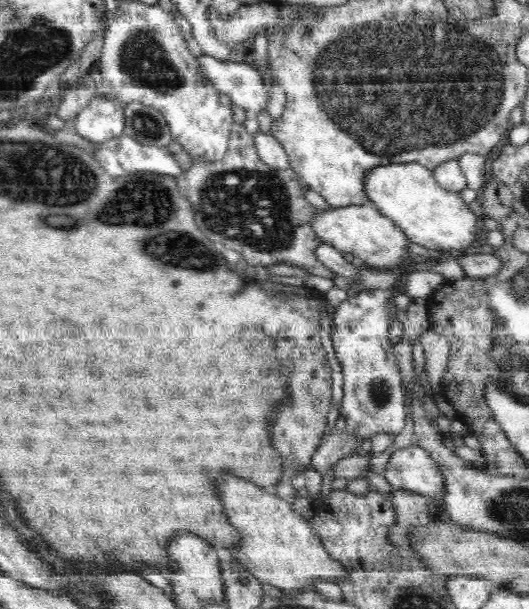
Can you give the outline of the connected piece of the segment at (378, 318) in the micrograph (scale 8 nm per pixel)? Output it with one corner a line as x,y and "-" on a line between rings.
372,290
359,292
357,297
343,301
335,313
333,345
338,362
343,367
344,400
340,414
348,423
353,436
366,439
381,433
401,433
405,429
406,393
395,352
389,342
389,309
395,291

